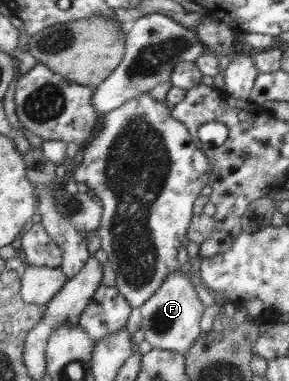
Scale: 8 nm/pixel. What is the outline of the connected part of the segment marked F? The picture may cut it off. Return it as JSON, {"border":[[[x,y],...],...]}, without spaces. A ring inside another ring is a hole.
{"border":[[[180,271],[168,274],[160,288],[140,308],[142,321],[138,328],[144,331],[144,339],[153,348],[184,353],[192,347],[192,343],[196,343],[198,335],[202,333],[200,320],[205,307],[198,298],[191,279]]]}

